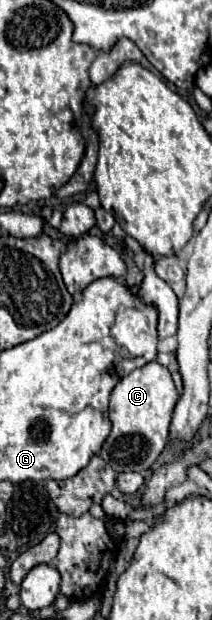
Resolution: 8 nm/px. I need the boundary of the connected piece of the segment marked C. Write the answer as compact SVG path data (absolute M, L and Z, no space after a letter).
M147 362L145 366L133 370L129 376L121 378L121 382L111 392L109 402L109 418L113 428L99 456L115 472L149 470L169 440L169 422L177 398L179 392L171 380L171 374L159 362Z

